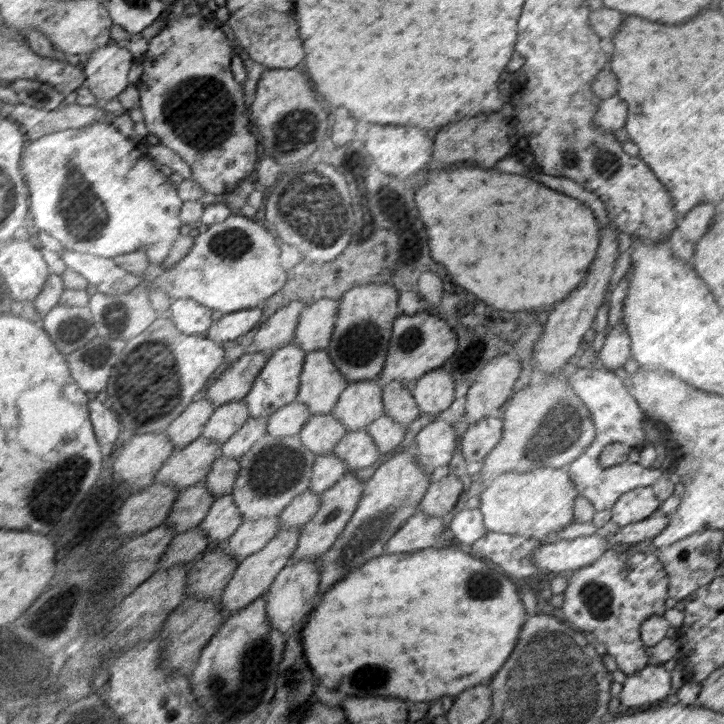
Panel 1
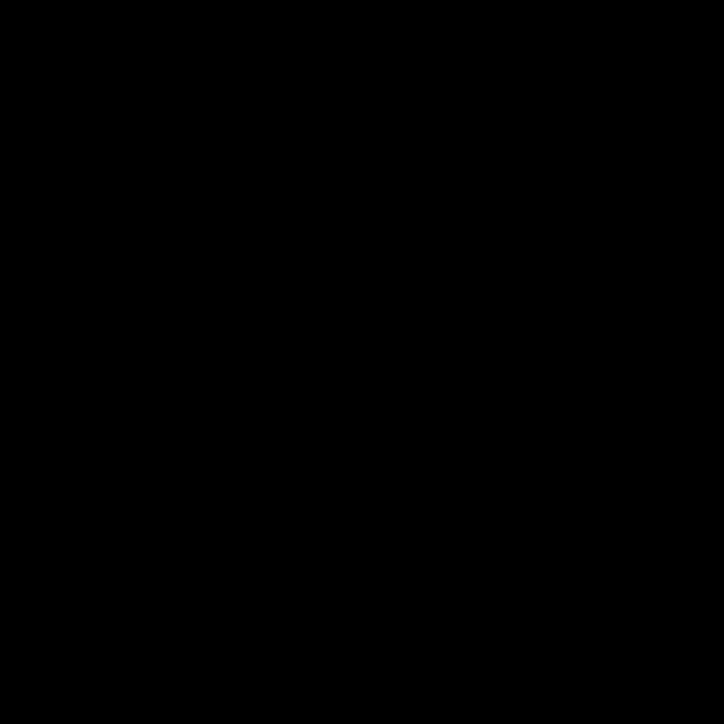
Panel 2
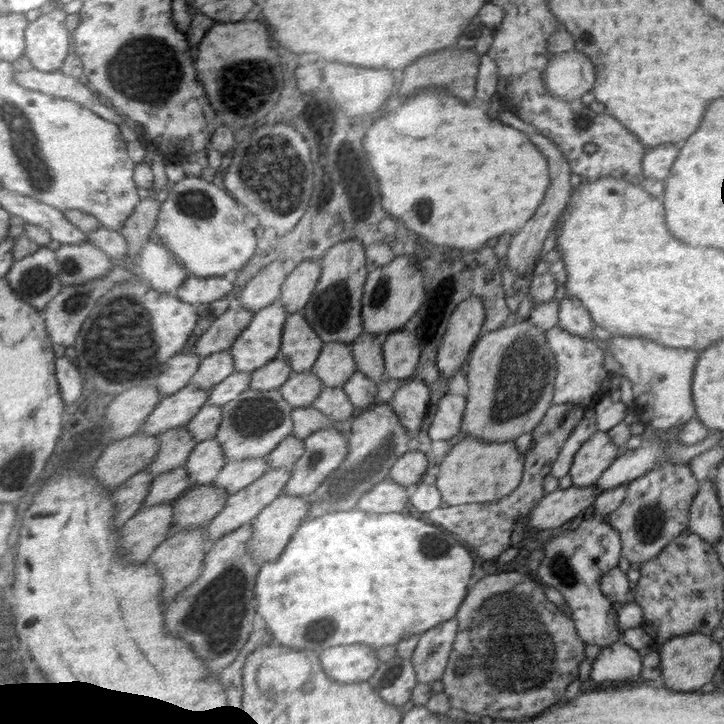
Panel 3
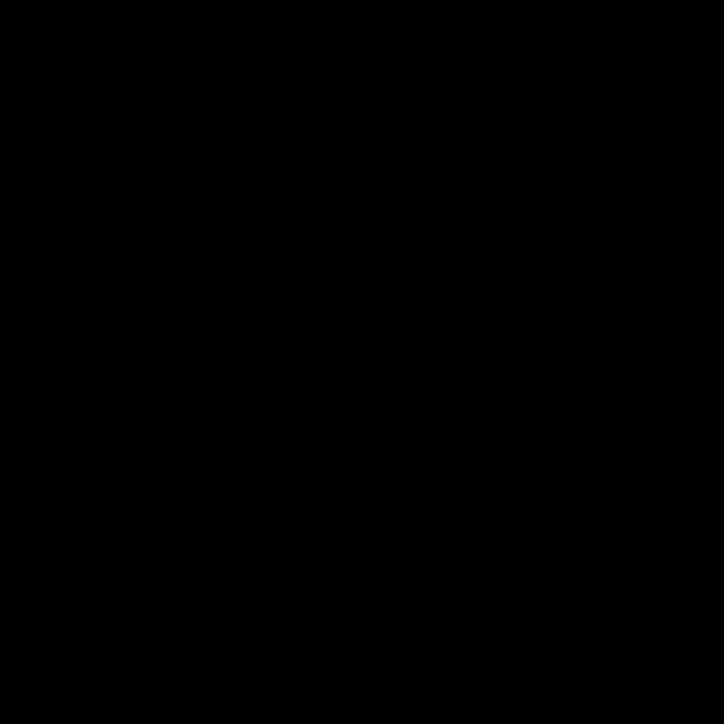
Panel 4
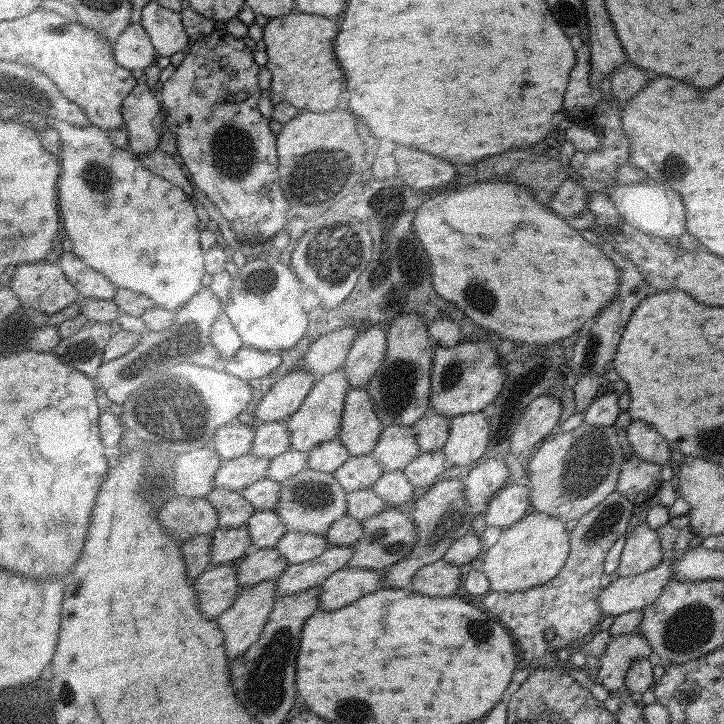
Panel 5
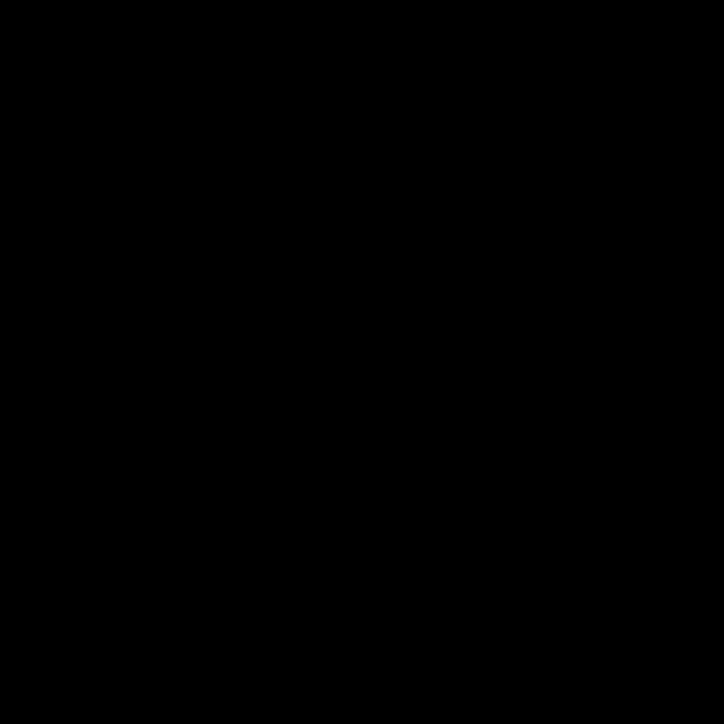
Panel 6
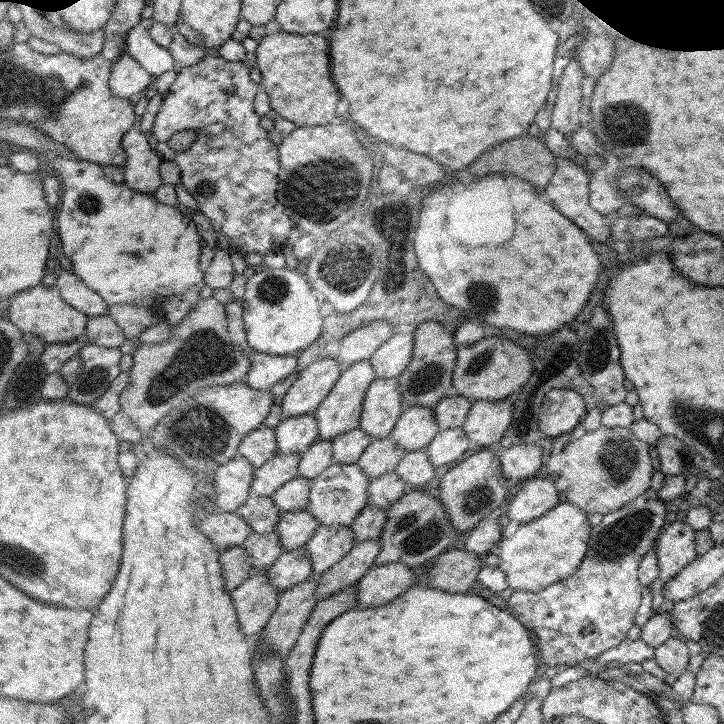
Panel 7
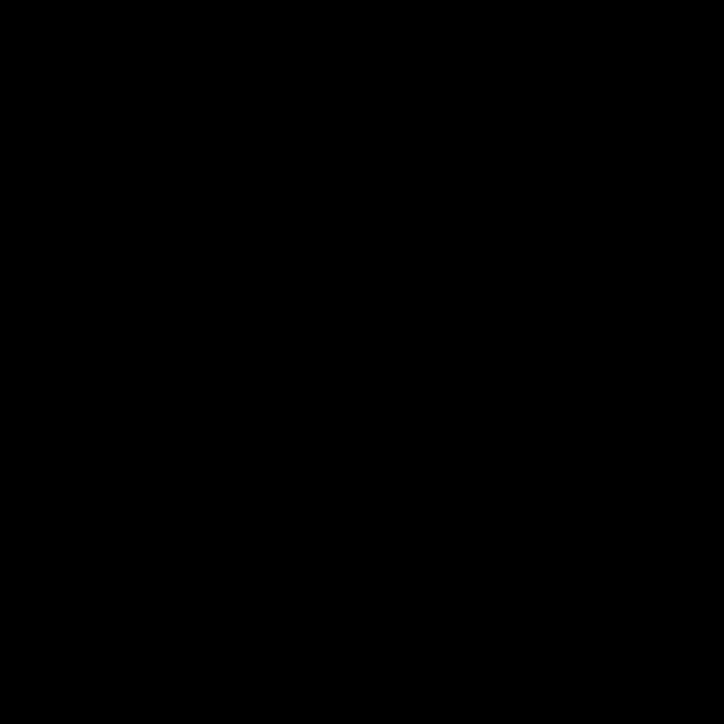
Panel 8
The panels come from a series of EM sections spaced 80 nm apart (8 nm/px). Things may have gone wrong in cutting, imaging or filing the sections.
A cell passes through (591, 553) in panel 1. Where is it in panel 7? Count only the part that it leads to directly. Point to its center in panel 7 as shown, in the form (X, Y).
(704, 571)

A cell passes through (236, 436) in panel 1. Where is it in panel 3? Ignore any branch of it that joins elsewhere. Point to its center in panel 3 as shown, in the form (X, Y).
(232, 387)

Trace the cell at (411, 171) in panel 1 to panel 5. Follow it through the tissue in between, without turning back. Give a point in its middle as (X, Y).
(424, 173)

